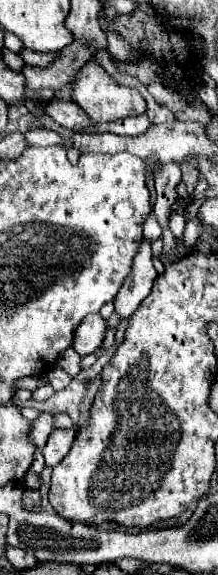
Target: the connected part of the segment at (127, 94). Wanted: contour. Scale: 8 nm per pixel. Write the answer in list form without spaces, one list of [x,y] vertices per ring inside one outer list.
[[[94,57],[78,69],[76,79],[74,79],[72,101],[78,103],[94,123],[110,123],[110,121],[124,119],[124,117],[136,117],[146,111],[144,97],[132,87],[118,85],[112,77],[108,77],[108,73],[98,65]]]

